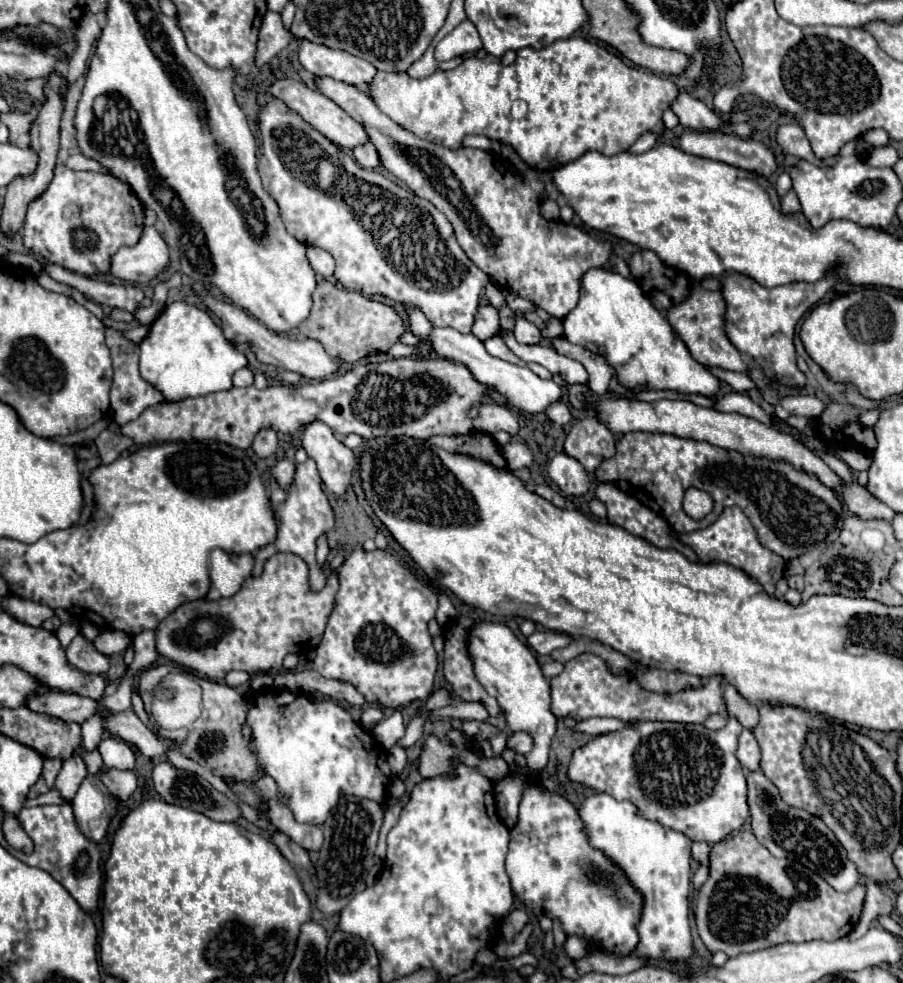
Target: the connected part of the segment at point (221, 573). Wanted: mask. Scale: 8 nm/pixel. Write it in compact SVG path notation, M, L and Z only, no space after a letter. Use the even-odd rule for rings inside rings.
M212 550L210 554L210 580L212 590L208 592L208 600L220 600L226 596L234 596L244 580L250 576L254 566L252 554L228 554L224 550Z

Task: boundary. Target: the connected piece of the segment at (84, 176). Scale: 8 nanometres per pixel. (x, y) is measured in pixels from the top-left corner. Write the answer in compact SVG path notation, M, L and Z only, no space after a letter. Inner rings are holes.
M58 164L46 192L28 206L22 240L30 252L46 262L92 276L110 274L110 258L122 246L134 246L142 230L144 206L128 182L100 172L74 172Z

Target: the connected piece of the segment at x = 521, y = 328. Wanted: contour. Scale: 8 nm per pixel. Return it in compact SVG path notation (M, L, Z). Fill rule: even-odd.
M516 316L516 324L514 324L514 336L520 344L538 344L540 342L540 330L526 320L524 316Z

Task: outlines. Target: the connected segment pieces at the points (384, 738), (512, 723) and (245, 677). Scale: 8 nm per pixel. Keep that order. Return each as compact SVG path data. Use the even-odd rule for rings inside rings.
M394 710L388 718L384 718L382 722L378 722L374 726L372 734L382 748L392 748L396 744L396 740L404 736L404 730L406 730L406 726L402 720L402 712Z
M476 622L468 630L468 656L474 666L476 680L484 686L484 690L498 700L506 714L506 730L498 736L490 738L494 756L506 748L506 738L514 732L528 732L534 738L534 750L526 754L526 762L534 770L542 770L548 764L548 748L550 740L556 732L556 716L550 712L550 684L542 676L542 670L526 644L522 644L516 634L500 622Z
M230 671L224 679L224 682L231 687L239 687L249 682L250 675L244 671Z

